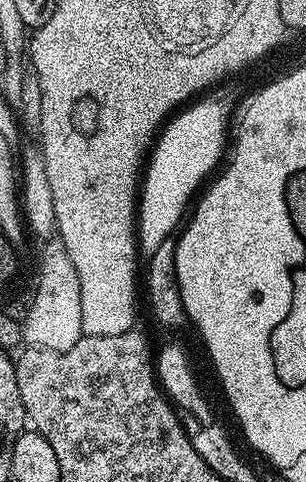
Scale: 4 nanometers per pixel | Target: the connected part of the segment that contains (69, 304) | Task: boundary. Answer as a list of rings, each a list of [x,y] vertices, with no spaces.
[[[58,239],[44,249],[38,264],[36,277],[36,293],[28,309],[23,325],[23,344],[33,349],[49,349],[65,353],[78,343],[84,333],[82,327],[82,295],[78,283],[78,271],[74,271],[74,263],[70,263],[70,255]]]

